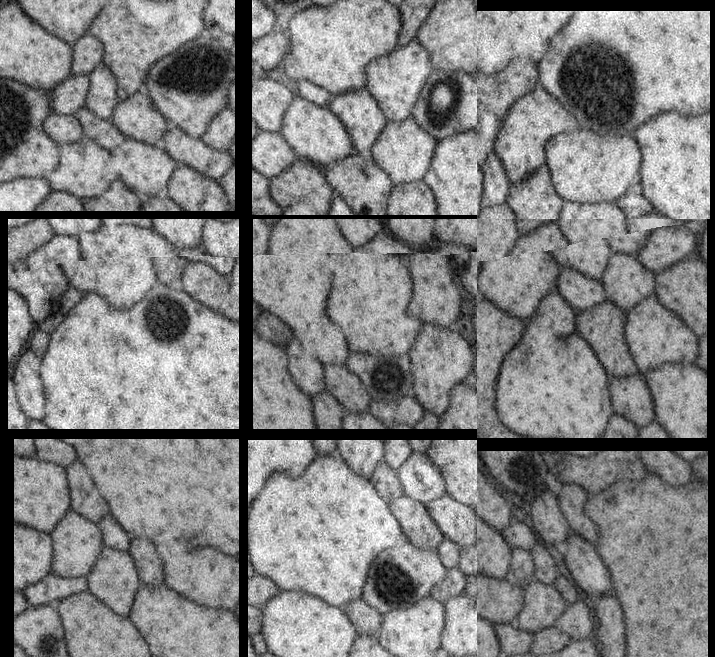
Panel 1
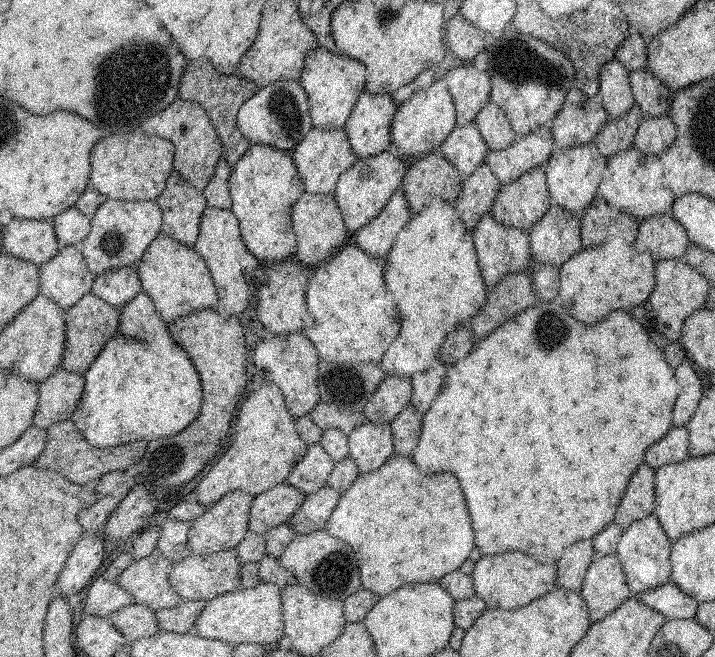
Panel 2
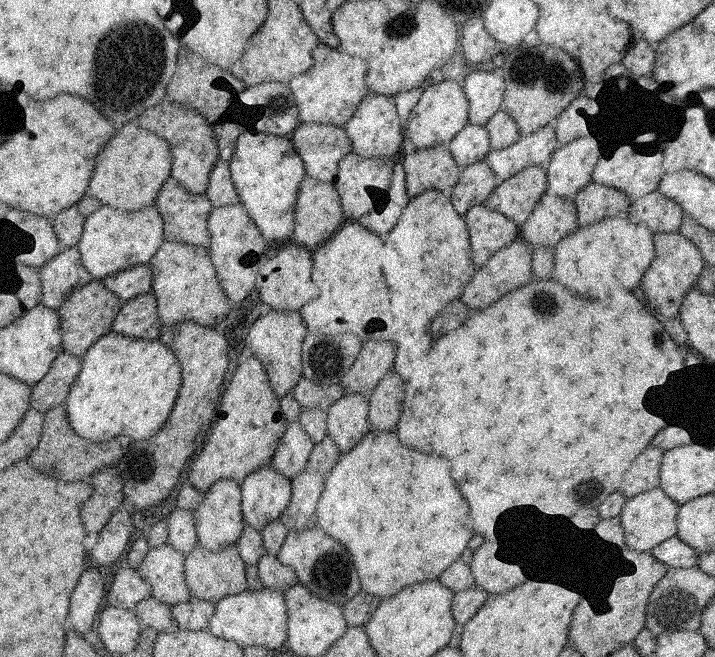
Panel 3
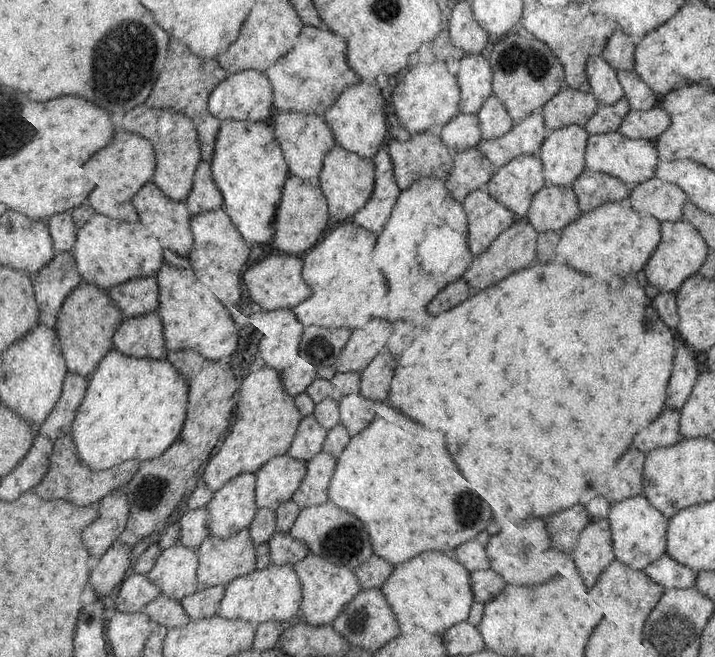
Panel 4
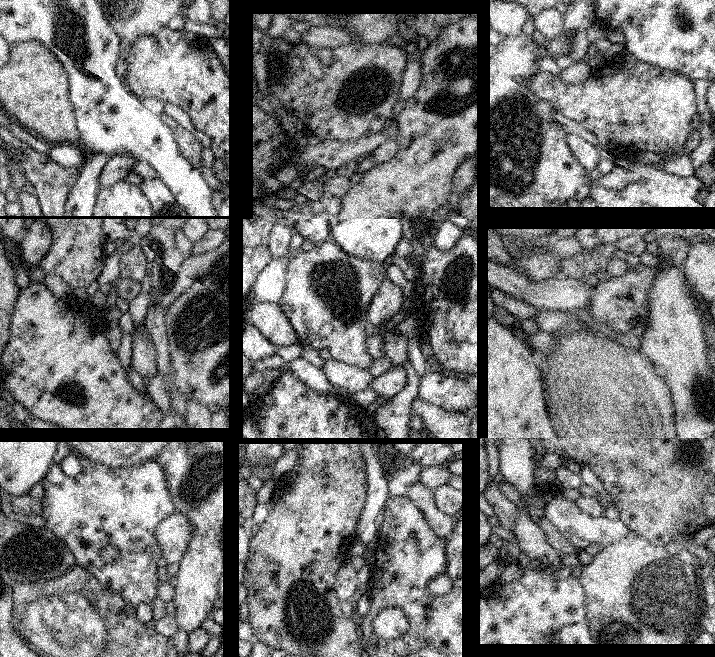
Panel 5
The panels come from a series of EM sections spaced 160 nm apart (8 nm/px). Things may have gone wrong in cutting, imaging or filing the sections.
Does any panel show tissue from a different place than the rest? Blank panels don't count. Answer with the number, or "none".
5

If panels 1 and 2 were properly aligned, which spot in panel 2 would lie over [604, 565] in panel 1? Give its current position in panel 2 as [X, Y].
[75, 549]

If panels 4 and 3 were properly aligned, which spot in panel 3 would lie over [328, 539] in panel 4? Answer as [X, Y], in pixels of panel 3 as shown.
[316, 563]

